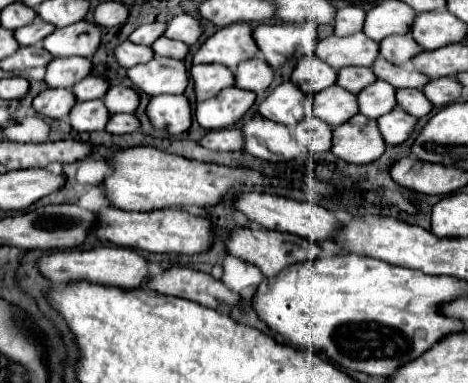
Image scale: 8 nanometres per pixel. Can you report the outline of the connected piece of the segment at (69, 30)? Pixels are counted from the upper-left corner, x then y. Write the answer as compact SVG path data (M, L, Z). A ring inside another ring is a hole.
M79 21L69 27L55 29L51 35L47 35L41 43L53 57L91 57L95 49L99 47L101 31L95 23Z

